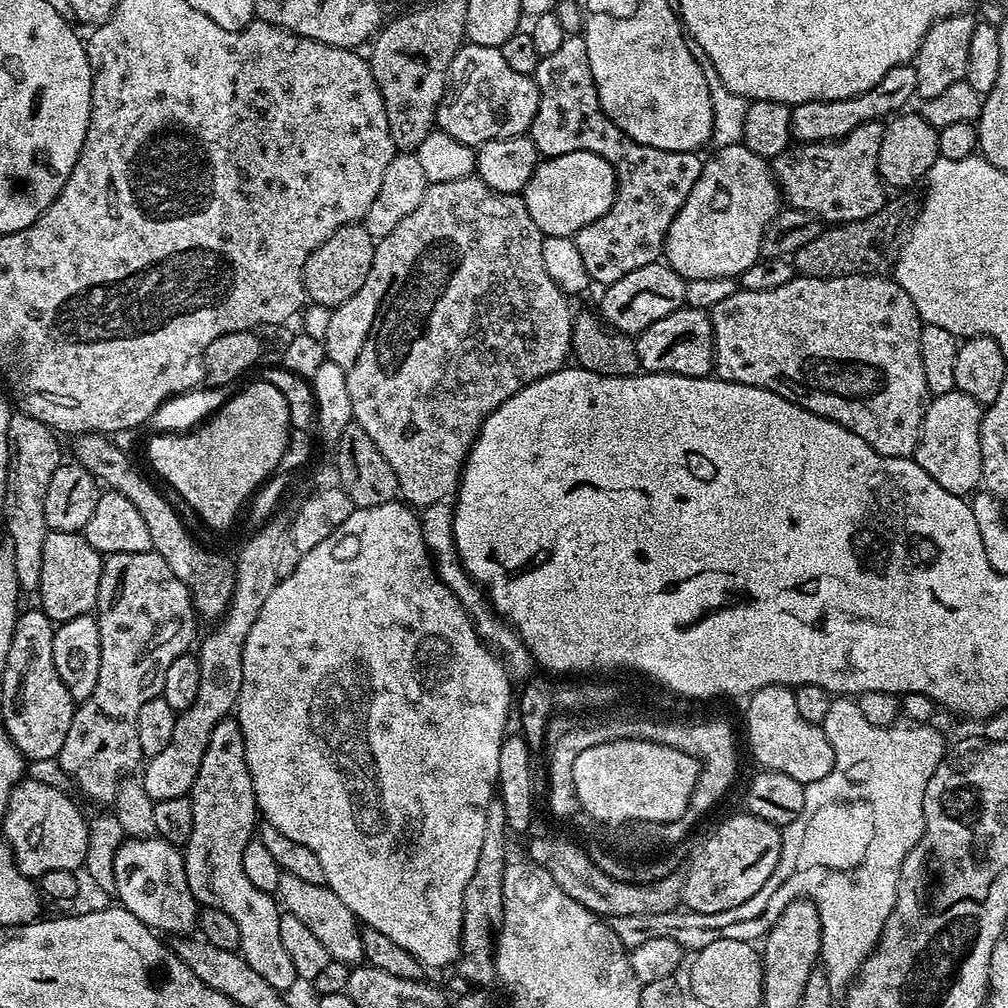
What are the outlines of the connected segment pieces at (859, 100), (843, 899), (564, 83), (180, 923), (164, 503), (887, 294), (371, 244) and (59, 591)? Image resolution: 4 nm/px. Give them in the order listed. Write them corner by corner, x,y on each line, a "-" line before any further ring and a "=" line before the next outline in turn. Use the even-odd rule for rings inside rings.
911,63
899,64
898,66
894,66
894,70
886,70
886,78
882,78
882,82
878,82
878,86
874,86
854,98
802,102
792,108
792,135
797,141
805,144
824,144
828,140
841,140
843,136
850,134
858,126
868,124
871,120
883,121
885,118
899,113
905,107
903,104
908,99
913,99
916,96
917,86
918,74
916,73
915,67
=
852,698
833,699
830,711
827,712
822,727
826,738
830,742
830,746
834,750
834,766
830,770
830,774
826,774
826,778
818,778
818,782
804,785
804,801
808,803
808,816
804,816
804,824
808,824
808,832
804,832
804,856
800,856
800,860
792,860
792,864
778,862
779,868
800,868
800,872
792,875
792,880
788,880
788,884
780,884
780,892
772,892
772,896
768,896
768,892
758,890
758,894
754,894
754,898
742,902
742,906
734,906
725,912
707,916
706,914
684,910
676,916
676,928
716,928
716,932
720,932
720,939
734,938
735,940
756,942
767,933
773,922
780,917
780,913
784,911
784,907
791,900
797,899
801,893
807,894
812,903
816,905
816,909
820,915
820,925
822,926
822,942
820,943
822,967
828,973
828,980
831,982
833,989
844,990
852,983
856,973
864,965
864,959
871,954
876,943
880,941
882,930
894,910
900,867
906,858
906,854
910,854
910,850
914,850
914,846
919,842
924,833
924,795
926,794
926,786
930,782
930,778
934,774
936,767
945,758
946,743
944,744
943,738
932,729
932,726
904,726
908,728
900,728
901,726
879,728
878,726
874,726
870,722
866,722
866,718
862,718
860,705
=
565,35
562,46
558,46
554,54
541,56
534,79
540,91
540,101
532,119
530,135
541,157
561,156
571,152
593,152
610,161
616,171
618,187
610,210
606,210
602,218
578,230
574,237
578,254
582,254
582,260
586,262
589,279
595,283
597,280
600,286
607,286
630,274
630,270
657,263
661,259
664,240
668,237
670,226
678,210
682,210
690,190
694,190
694,182
698,182
700,172
704,169
704,160
695,152
667,152
654,146
635,144
624,135
624,131
602,110
594,78
590,74
590,62
583,35
=
159,836
128,838
117,849
113,858
114,891
119,907
157,933
188,934
198,924
198,901
186,878
183,851
=
81,432
73,435
72,452
75,463
83,464
87,472
92,473
101,485
107,486
111,491
121,492
130,502
134,502
138,514
146,518
146,530
150,530
151,551
157,552
166,558
166,566
174,570
174,574
181,582
188,585
192,592
192,601
197,613
204,616
208,622
219,621
234,590
236,570
231,559
219,556
208,548
203,548
194,537
188,533
186,525
180,521
176,508
147,480
140,476
138,469
132,465
132,460
115,444
115,439
109,438
103,432
=
884,274
860,276
831,276
830,278
814,278
813,276
797,275
795,279
786,282
776,289
762,290
761,292
747,292
737,290
730,294
730,298
722,298
718,306
710,310
714,342
716,343
715,371
723,379
731,380
733,384
745,384
755,388
765,388
782,398
792,401
807,412
816,416
825,416
841,424
846,430
858,434
862,442
866,442
878,454
883,456
911,457
918,446
918,434
922,426
922,418
928,409
930,393
926,386
926,374
922,370
922,354
920,353
920,330
922,321
914,302
910,302
910,294
902,290
902,286
895,279
888,280
=
363,223
343,224
322,246
318,246
306,258
304,267
304,295
311,303
321,304
333,309
342,306
358,290
362,290
362,282
370,275
370,266
374,266
374,250
376,240
370,234
370,230
364,228
=
53,532
46,534
46,542
42,546
42,578
38,589
39,607
54,622
63,622
70,618
89,615
95,609
102,568
104,561
101,553
79,532

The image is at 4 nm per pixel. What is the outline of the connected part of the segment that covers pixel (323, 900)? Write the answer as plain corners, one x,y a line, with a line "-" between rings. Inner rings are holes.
281,872
278,900
283,911
294,914
294,918
299,918
322,941
322,946
326,946
329,960
337,960
349,966
365,963
362,925
350,910
350,906
346,906
346,902
342,902
342,898
334,894
334,890
330,890
324,884
302,882
302,878
294,878
294,874

